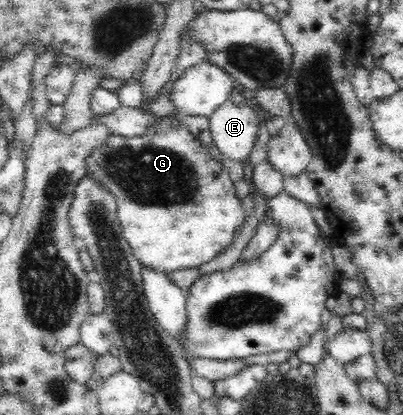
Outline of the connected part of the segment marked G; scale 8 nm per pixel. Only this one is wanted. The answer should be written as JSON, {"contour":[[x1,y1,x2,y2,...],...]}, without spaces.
{"contour":[[159,117,159,123,161,123,159,124,159,128,155,128,155,130,151,128,143,136,125,138,119,135,113,135,111,138,108,138,108,141,104,145,92,150,92,153,86,160,86,174,91,174,91,177,95,177,99,183,103,183,105,189,115,195,118,219,124,232,123,236,129,243,132,253,139,259,142,266,156,268,161,272,172,273,179,269,198,268,199,265,213,260,219,253,222,253,233,242,233,239,239,232,241,232,246,214,241,201,237,198,234,183,228,169,223,164,211,158,211,155,207,153,207,149,203,149,199,140,177,119]]}

